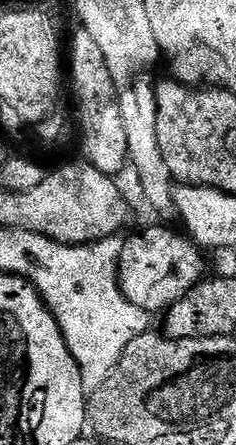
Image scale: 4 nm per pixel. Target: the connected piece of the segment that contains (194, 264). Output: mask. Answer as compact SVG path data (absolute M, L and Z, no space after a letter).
M150 226L147 230L138 230L130 239L125 239L120 248L118 256L118 284L120 292L124 294L126 299L132 304L136 304L136 308L140 308L145 314L151 316L161 315L169 310L172 304L176 304L176 300L180 300L190 289L197 286L203 281L202 274L202 257L203 251L190 241L185 233L173 234L164 226Z

